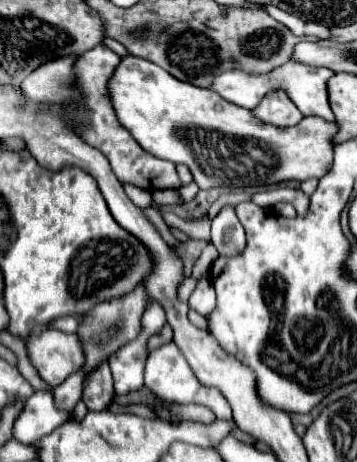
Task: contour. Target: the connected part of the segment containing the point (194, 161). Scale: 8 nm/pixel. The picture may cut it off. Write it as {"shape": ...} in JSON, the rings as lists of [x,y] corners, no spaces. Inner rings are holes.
{"shape":[[[135,56],[121,60],[109,80],[109,92],[119,122],[135,134],[143,150],[173,164],[185,164],[199,188],[239,188],[241,180],[259,186],[285,180],[303,182],[307,178],[323,178],[331,170],[331,136],[337,126],[321,118],[303,118],[299,126],[291,128],[263,124],[249,110],[219,98],[207,88],[179,82],[163,68]],[[221,142],[225,148],[221,148]],[[229,142],[231,148],[227,146]]]}

